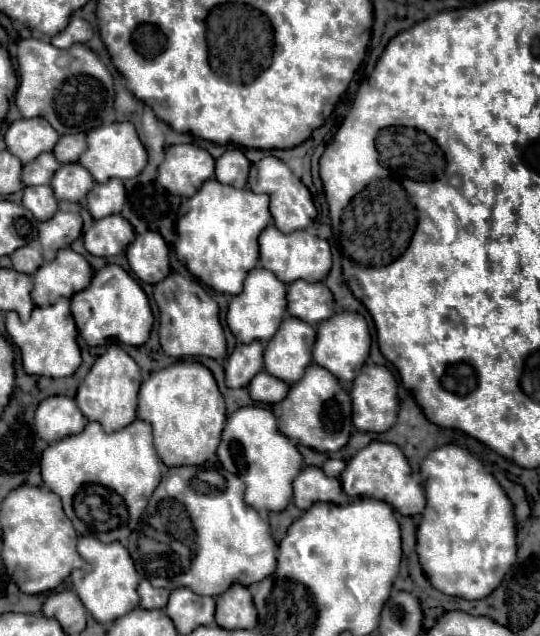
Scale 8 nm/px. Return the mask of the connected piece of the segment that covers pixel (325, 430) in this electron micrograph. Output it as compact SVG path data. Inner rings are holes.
M308 366L304 378L290 386L284 402L278 404L278 430L290 440L318 452L338 452L346 446L352 434L350 396L342 390L340 382L322 366Z

